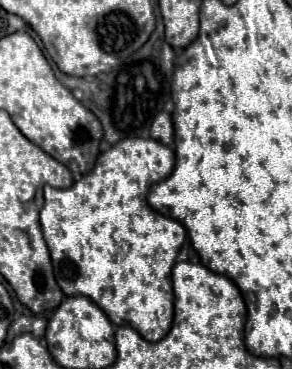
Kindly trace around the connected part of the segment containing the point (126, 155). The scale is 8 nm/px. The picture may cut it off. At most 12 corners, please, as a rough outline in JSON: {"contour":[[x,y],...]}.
{"contour":[[124,138],[40,224],[66,296],[148,342],[174,318],[182,222],[146,202],[174,168]]}

